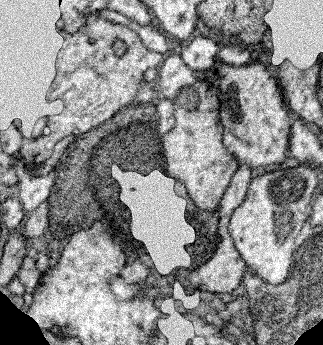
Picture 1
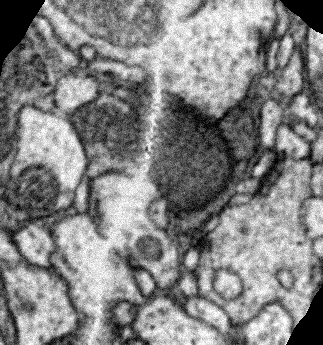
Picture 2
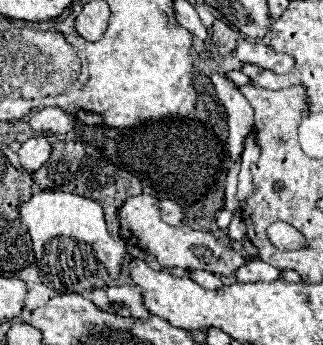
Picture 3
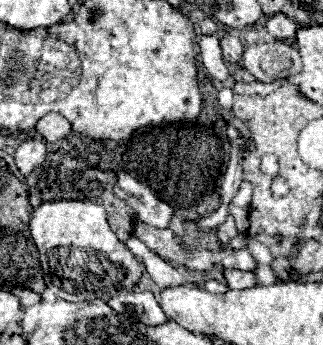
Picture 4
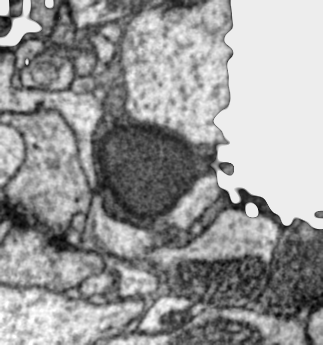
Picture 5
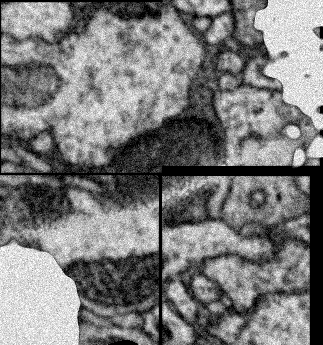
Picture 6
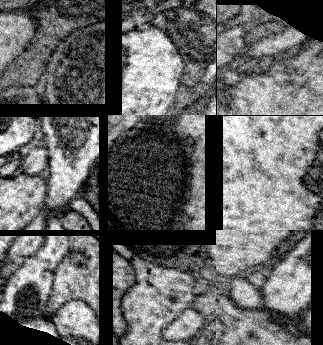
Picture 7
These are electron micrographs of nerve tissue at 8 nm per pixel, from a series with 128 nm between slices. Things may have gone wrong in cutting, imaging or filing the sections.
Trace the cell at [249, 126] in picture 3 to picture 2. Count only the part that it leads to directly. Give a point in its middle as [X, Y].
[271, 115]

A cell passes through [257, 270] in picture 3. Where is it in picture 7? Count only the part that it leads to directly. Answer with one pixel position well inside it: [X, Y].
[36, 161]

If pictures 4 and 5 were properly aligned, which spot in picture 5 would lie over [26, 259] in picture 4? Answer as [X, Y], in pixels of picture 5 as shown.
[287, 260]

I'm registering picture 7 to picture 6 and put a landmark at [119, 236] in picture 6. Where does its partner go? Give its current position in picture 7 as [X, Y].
[135, 109]

